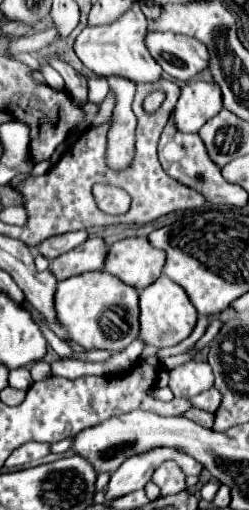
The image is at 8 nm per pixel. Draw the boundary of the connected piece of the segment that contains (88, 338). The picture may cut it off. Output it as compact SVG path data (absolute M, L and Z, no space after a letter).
M99 269L59 281L55 293L55 309L59 323L69 331L71 339L85 349L123 351L139 335L139 293L125 285L119 277Z

